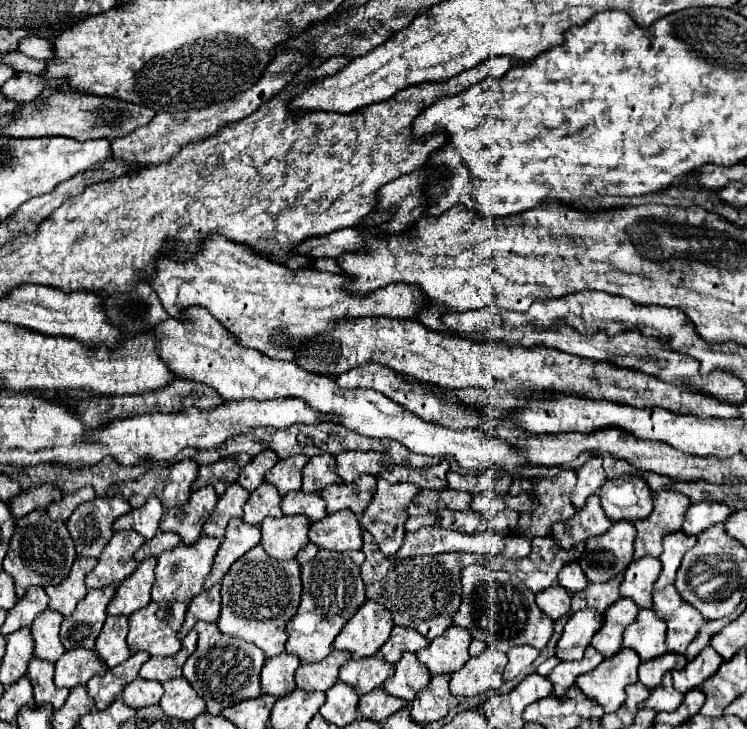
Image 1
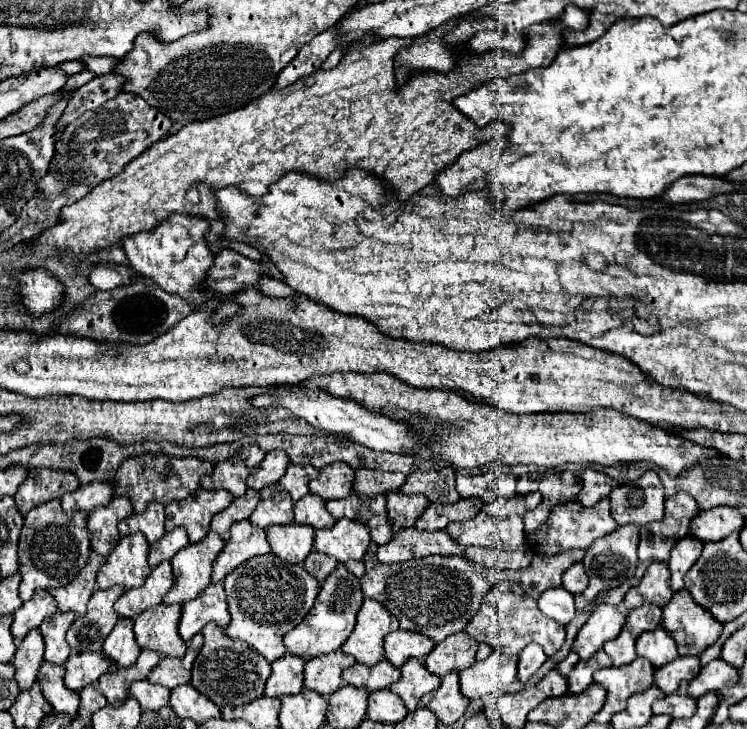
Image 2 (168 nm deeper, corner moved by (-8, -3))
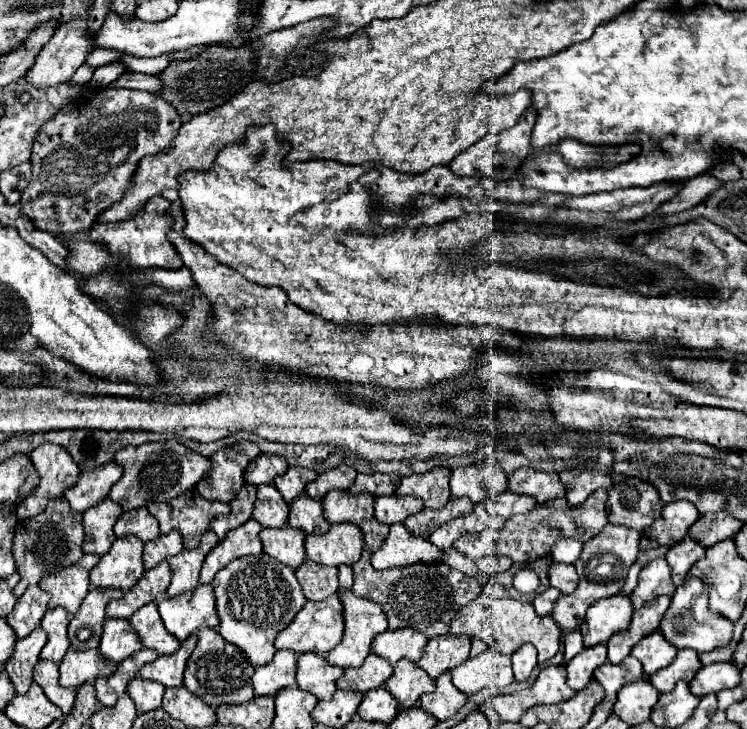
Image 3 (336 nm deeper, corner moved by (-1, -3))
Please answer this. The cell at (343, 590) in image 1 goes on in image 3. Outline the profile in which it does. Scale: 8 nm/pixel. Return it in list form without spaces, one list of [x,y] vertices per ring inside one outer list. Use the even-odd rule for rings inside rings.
[[[334,593],[332,597],[320,601],[320,603],[312,603],[308,601],[302,611],[294,617],[294,621],[276,637],[276,649],[290,649],[294,653],[328,653],[330,649],[334,649],[340,641],[342,641],[342,633],[344,633],[344,619],[342,619],[342,603],[338,599],[338,595]]]

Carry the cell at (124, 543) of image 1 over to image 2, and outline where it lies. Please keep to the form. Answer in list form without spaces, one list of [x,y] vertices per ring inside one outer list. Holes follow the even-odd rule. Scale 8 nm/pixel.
[[[143,533],[121,537],[121,541],[109,553],[107,561],[101,565],[97,573],[97,585],[101,589],[109,589],[113,585],[133,589],[143,585],[145,577],[151,573],[147,553],[149,553],[149,541],[143,537]]]

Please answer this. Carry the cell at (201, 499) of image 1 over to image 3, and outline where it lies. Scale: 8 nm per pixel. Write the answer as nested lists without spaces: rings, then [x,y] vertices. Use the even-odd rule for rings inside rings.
[[[190,489],[172,501],[148,501],[146,509],[158,519],[160,533],[170,533],[178,529],[184,537],[184,547],[192,549],[208,525],[218,515],[228,515],[230,505],[220,501],[208,501]]]

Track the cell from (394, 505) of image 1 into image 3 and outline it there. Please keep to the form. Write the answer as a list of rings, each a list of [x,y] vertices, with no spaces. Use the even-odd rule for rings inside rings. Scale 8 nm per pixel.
[[[388,495],[388,497],[378,497],[374,501],[376,509],[376,519],[394,525],[394,523],[404,523],[406,517],[418,513],[424,509],[424,503],[418,497],[400,497],[400,495]]]

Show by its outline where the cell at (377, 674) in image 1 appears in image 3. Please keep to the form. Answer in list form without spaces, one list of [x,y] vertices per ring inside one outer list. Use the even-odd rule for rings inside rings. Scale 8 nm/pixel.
[[[370,653],[360,667],[346,667],[344,675],[338,679],[338,689],[352,689],[366,693],[386,683],[392,675],[392,665],[384,661],[380,655]]]

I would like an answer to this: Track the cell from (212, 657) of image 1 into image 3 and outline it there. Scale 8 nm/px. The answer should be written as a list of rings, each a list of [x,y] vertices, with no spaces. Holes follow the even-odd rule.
[[[208,627],[200,629],[198,645],[190,655],[184,671],[184,687],[192,695],[200,697],[206,705],[214,709],[224,703],[246,703],[254,697],[252,675],[254,675],[254,667],[244,657],[244,653],[240,653],[232,643],[224,641],[216,629],[208,629]]]

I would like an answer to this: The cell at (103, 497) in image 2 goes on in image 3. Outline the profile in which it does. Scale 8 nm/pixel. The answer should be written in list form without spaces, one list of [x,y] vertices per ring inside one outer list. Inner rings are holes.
[[[112,461],[112,465],[104,465],[100,469],[86,469],[76,487],[66,491],[66,499],[70,503],[70,507],[76,513],[84,513],[90,505],[98,505],[100,501],[104,501],[104,497],[108,497],[110,487],[122,477],[122,469],[116,465],[116,461]]]

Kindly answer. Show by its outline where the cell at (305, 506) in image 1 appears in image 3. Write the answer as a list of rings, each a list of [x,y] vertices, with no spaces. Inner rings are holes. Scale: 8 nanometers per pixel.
[[[304,493],[290,503],[288,525],[302,529],[306,535],[322,535],[330,529],[330,523],[324,519],[324,513],[322,513],[322,503],[316,499],[310,499]]]

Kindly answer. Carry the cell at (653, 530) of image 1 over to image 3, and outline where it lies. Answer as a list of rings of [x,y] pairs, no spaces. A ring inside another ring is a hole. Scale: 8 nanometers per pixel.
[[[674,501],[662,509],[660,519],[656,519],[648,529],[642,531],[640,549],[660,547],[660,545],[674,545],[682,541],[688,533],[688,527],[696,523],[700,517],[698,509],[688,501]]]

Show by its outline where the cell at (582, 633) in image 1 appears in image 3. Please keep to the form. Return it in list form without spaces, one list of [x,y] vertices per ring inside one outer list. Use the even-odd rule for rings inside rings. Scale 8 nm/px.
[[[614,595],[606,597],[604,601],[598,601],[588,609],[582,625],[582,637],[584,645],[596,645],[606,643],[614,633],[624,631],[628,623],[632,621],[634,607],[630,603],[628,595]]]

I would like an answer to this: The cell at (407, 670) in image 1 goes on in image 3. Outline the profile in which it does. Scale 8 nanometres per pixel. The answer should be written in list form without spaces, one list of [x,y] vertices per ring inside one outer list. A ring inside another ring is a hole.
[[[400,659],[394,665],[392,677],[386,681],[386,689],[398,699],[404,709],[408,709],[416,705],[424,693],[432,693],[432,689],[436,689],[436,681],[430,679],[416,663]]]

